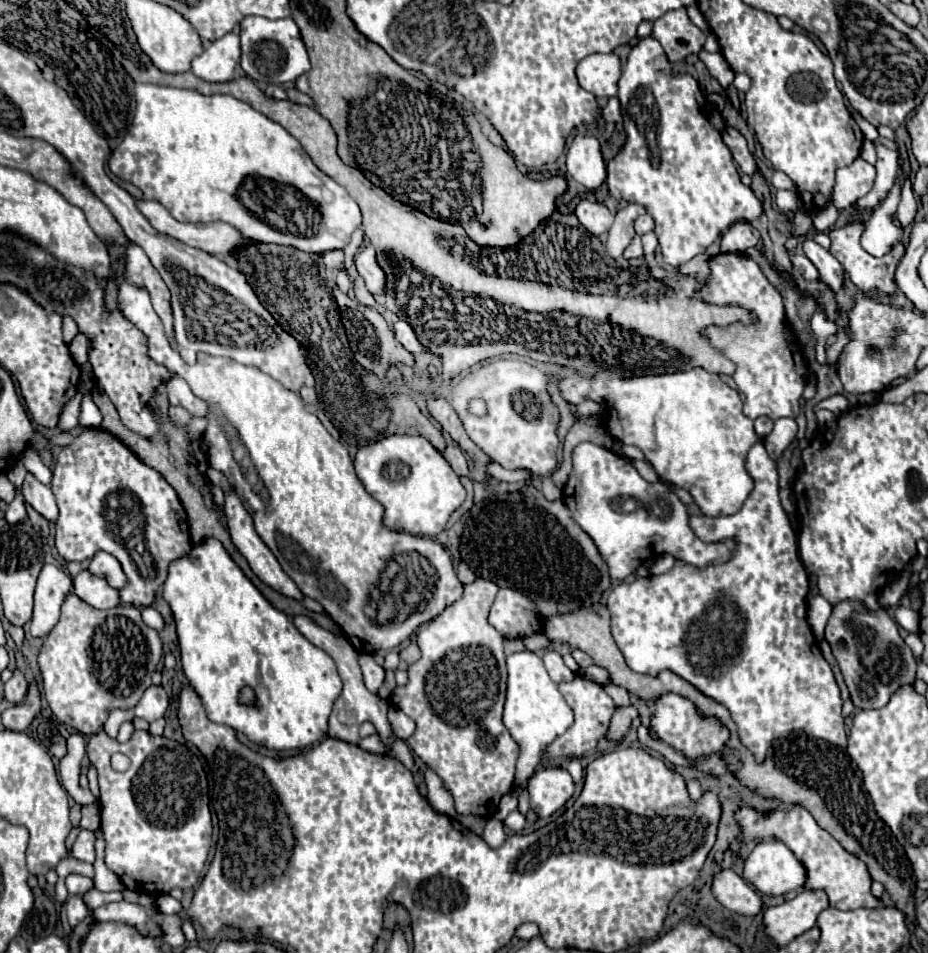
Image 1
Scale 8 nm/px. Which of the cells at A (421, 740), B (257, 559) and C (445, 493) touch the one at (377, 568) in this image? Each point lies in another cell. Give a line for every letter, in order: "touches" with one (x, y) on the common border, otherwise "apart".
A: touches (441, 611)
B: touches (257, 532)
C: touches (383, 508)

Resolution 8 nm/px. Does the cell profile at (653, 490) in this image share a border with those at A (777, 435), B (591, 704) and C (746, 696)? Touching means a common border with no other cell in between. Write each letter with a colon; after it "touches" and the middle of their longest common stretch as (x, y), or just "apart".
A: apart
B: apart
C: touches (707, 543)

